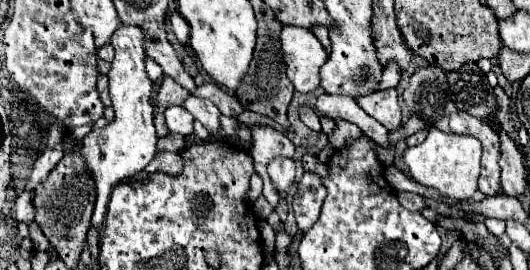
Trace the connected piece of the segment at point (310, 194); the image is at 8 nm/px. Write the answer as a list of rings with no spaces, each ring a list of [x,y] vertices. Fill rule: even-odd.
[[[306,172],[298,184],[298,192],[292,202],[296,224],[302,232],[308,232],[312,224],[318,220],[324,196],[326,196],[326,190],[322,186],[322,178],[318,174]]]

